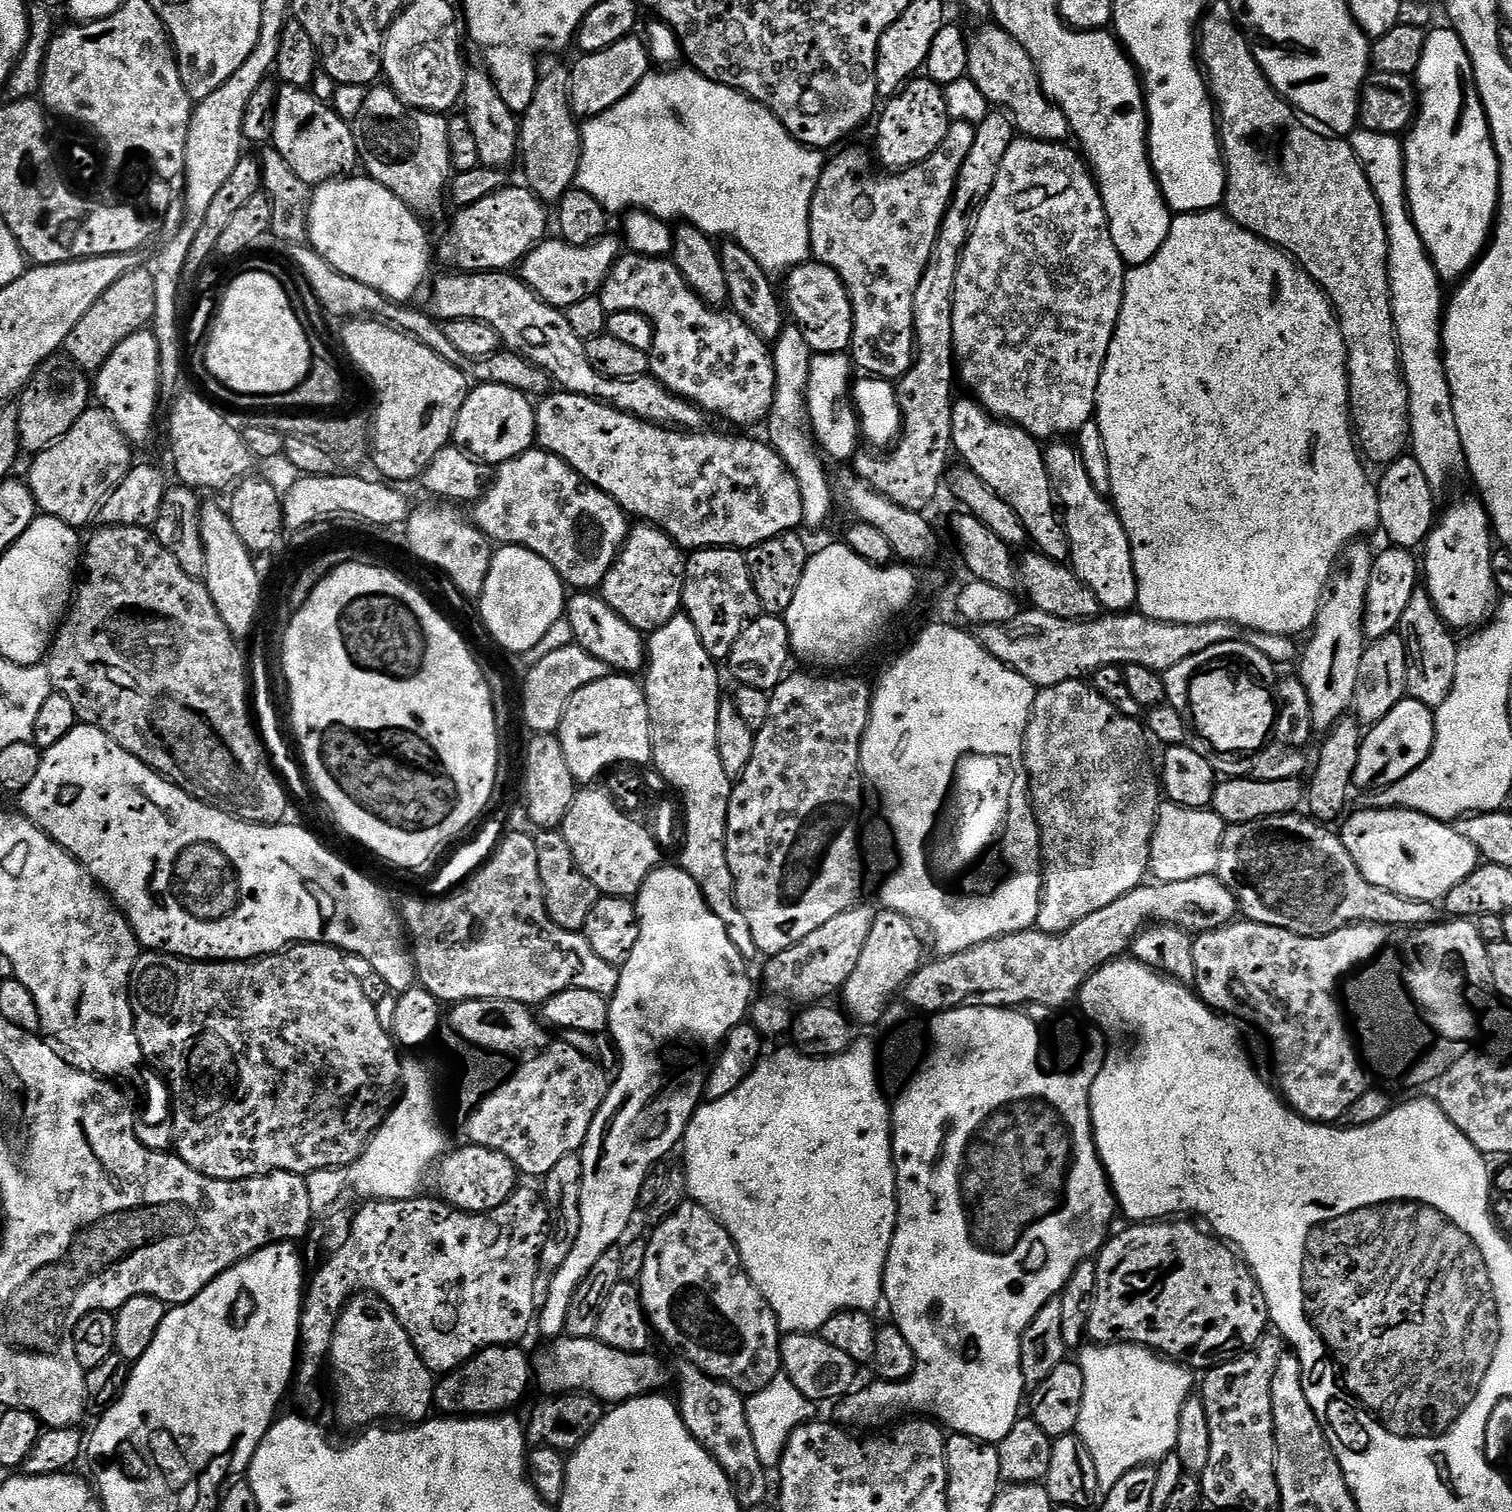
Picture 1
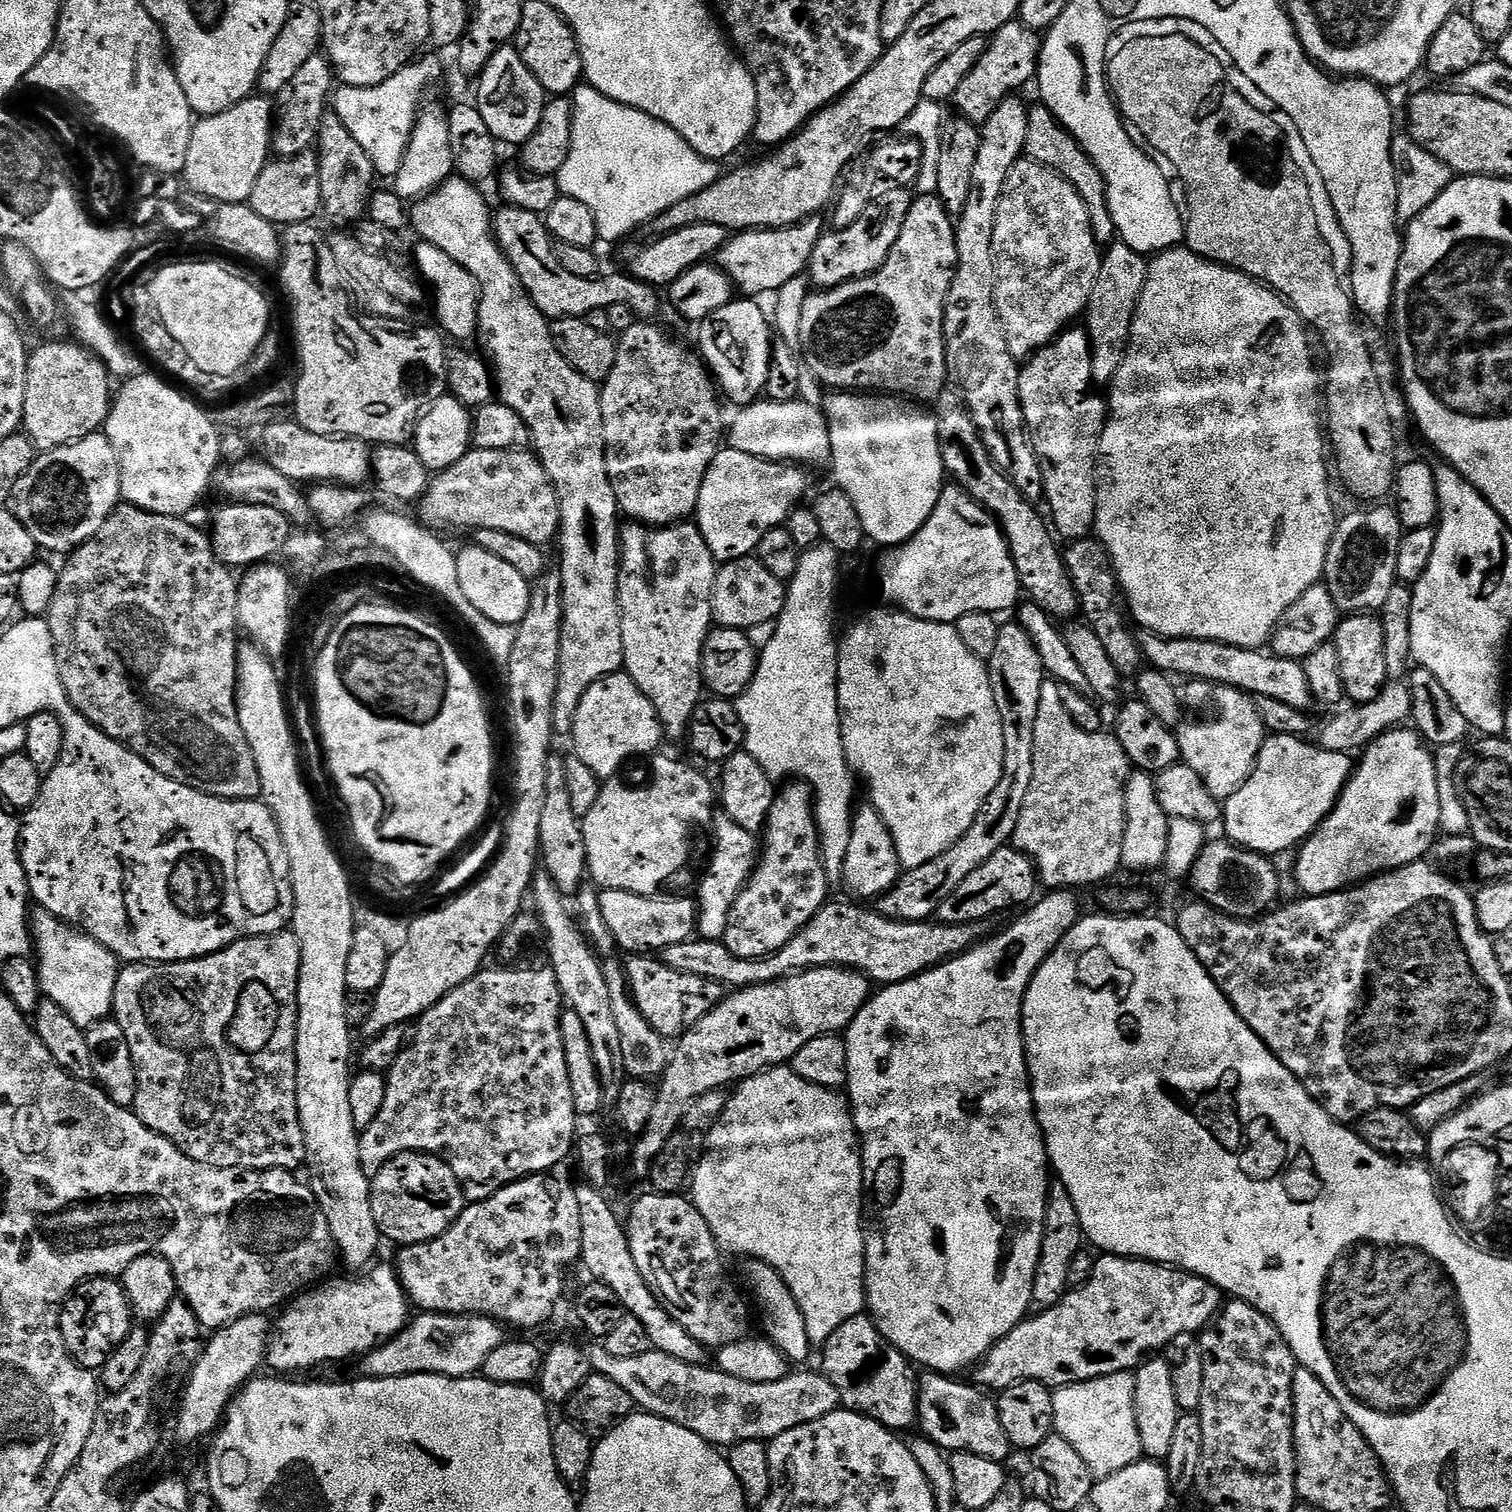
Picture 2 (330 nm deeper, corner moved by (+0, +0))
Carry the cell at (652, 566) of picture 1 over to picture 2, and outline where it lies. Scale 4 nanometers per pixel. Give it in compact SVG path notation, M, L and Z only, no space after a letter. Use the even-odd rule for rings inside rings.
M633 322L619 337L616 346L616 365L614 370L610 370L610 374L602 382L600 405L604 415L604 449L606 450L608 473L612 479L614 494L620 511L629 521L647 524L654 528L666 528L687 521L695 513L698 506L699 491L702 490L708 467L711 466L716 453L722 448L722 441L726 436L726 420L724 424L724 412L720 409L719 399L721 400L721 397L718 395L714 377L708 365L702 359L701 353L696 350L691 352L680 340L671 340L656 325L656 322Z

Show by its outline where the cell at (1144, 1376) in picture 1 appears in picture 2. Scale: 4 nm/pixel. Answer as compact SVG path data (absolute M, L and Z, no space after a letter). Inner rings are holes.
M1119 1372L1081 1384L1067 1384L1053 1391L1055 1435L1066 1438L1066 1442L1070 1442L1070 1446L1074 1446L1078 1454L1086 1458L1086 1466L1093 1477L1109 1476L1141 1459L1142 1449L1134 1410L1135 1385L1136 1377L1132 1372Z

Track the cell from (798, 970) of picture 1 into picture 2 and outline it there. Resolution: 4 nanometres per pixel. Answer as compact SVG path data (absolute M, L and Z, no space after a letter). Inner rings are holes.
M1019 622L1001 623L998 634L998 646L994 654L986 661L988 677L994 690L994 700L998 702L998 710L1002 718L1002 732L1004 734L1004 773L998 778L998 786L990 790L990 798L978 810L974 822L967 834L955 844L946 854L938 854L930 862L917 868L909 868L888 892L875 901L875 911L891 920L932 920L939 913L942 902L962 886L962 882L969 874L974 874L982 862L994 858L998 850L1012 844L1014 830L1018 830L1018 818L1022 818L1022 806L1026 806L1026 794L1030 794L1030 782L1034 782L1034 728L1038 722L1038 706L1042 698L1042 686L1046 679L1044 659L1040 656L1040 647L1032 641L1032 636Z

